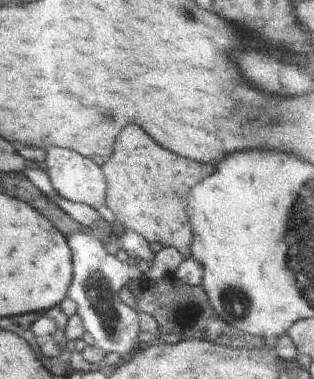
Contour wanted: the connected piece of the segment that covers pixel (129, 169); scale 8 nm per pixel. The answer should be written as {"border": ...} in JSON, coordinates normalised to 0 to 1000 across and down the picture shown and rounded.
{"border":[[[398,330],[366,372],[366,404],[322,446],[344,488],[334,538],[366,562],[369,583],[392,588],[398,604],[443,615],[455,631],[468,631],[468,644],[576,652],[570,662],[583,673],[608,673],[608,594],[589,562],[589,520],[608,488],[678,462],[678,435],[583,420],[500,383],[449,335]]]}

